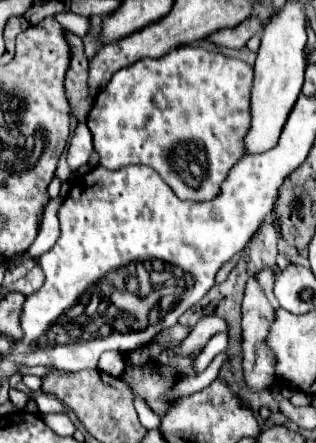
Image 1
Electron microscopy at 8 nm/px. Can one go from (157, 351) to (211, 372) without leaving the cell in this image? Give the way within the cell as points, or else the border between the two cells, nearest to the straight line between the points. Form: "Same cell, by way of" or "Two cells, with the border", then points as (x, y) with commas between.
Two cells, with the border (175, 399), (170, 398), (169, 393), (176, 387), (176, 384), (188, 376), (197, 376), (199, 373)

